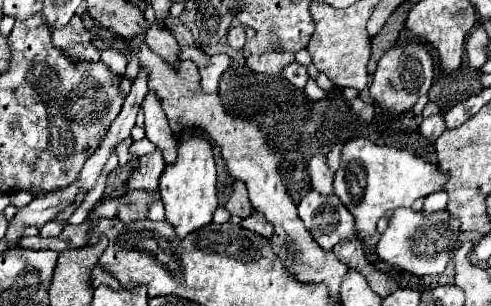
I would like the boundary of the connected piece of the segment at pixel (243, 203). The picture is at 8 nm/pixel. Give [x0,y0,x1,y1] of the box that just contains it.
[224,180,254,218]

